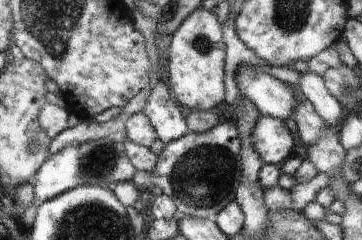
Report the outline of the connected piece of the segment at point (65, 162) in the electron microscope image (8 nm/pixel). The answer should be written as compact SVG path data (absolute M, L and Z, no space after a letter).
M109 138L91 140L85 144L71 144L56 155L51 154L35 176L34 192L36 198L44 203L83 185L103 185L113 188L123 181L132 181L136 174L137 170L125 152L125 143L118 143L117 140Z

